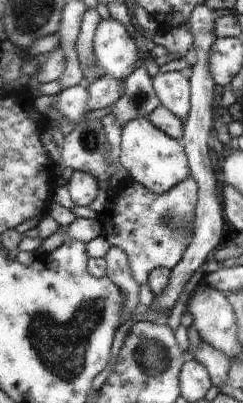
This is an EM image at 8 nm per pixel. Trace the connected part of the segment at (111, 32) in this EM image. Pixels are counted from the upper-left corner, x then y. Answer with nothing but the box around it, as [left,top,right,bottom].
[94,17,142,80]

